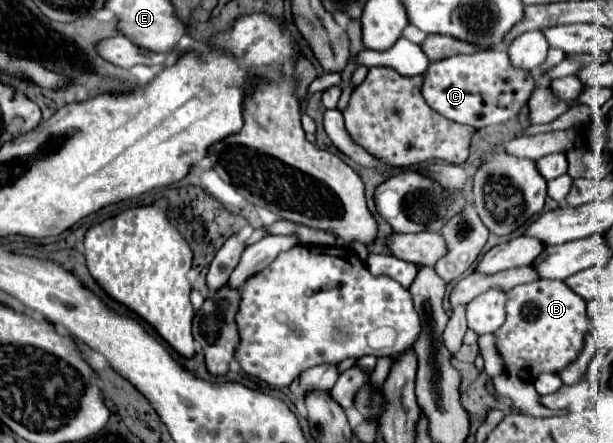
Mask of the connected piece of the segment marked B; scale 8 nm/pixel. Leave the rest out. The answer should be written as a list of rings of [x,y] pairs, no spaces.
[[[535,280],[515,286],[509,292],[507,320],[495,332],[499,352],[507,362],[507,372],[525,382],[533,382],[541,372],[559,372],[577,358],[589,326],[587,302],[575,296],[561,280]]]

